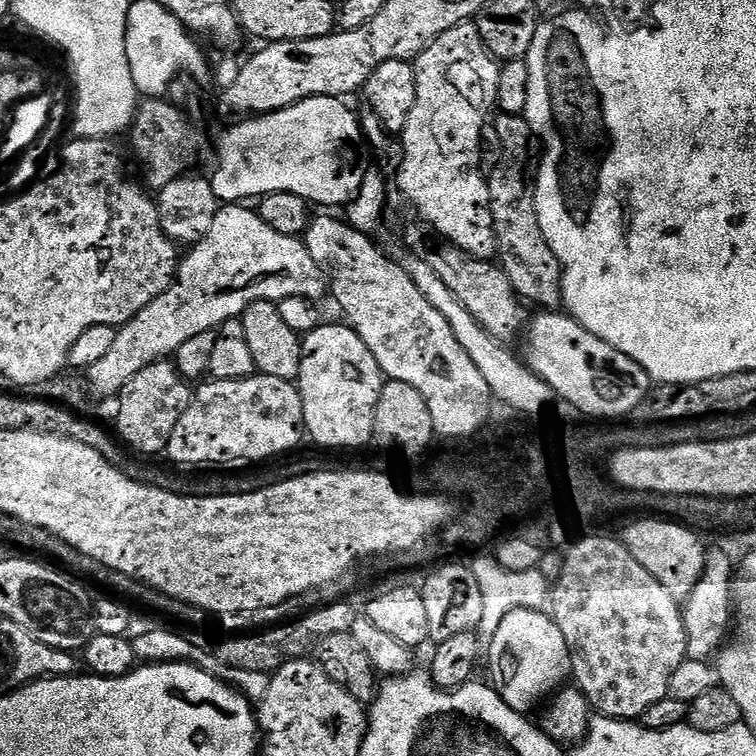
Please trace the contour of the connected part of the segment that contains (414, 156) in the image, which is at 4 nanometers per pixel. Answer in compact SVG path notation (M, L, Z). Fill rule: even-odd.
M469 22L459 24L450 30L446 30L446 34L442 34L434 42L430 42L430 46L416 57L414 61L416 69L416 97L414 98L414 110L410 110L410 118L406 118L406 126L403 132L399 133L398 140L404 143L404 158L400 162L400 173L396 176L396 184L400 187L400 192L420 211L419 219L437 237L443 238L447 243L458 246L466 254L475 256L477 260L492 260L497 255L496 247L496 231L494 230L494 214L490 210L490 190L488 189L488 176L486 172L480 169L480 159L483 158L484 152L480 147L484 144L484 127L489 127L490 117L496 108L496 99L498 98L498 74L501 65L496 57L490 54L490 50L486 50L484 39L480 31L476 29L475 23Z

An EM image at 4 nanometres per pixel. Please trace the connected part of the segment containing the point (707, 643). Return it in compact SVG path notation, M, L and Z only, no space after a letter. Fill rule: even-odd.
M712 552L698 586L686 597L683 605L688 659L711 661L726 643L734 620L734 560L724 552ZM725 635L725 636L724 636Z

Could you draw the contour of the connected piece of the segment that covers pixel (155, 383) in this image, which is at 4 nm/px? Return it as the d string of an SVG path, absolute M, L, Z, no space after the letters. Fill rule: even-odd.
M171 359L159 360L138 370L138 374L134 374L134 378L130 378L130 382L126 382L126 386L122 386L120 391L120 405L116 408L115 435L133 453L143 454L148 458L159 457L156 455L159 452L161 455L167 449L170 434L174 434L178 418L186 414L193 395L189 381L181 376Z

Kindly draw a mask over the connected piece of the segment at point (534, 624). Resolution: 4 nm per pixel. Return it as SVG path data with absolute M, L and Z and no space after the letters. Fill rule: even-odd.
M516 609L506 614L490 639L496 672L504 683L504 688L499 689L500 697L516 712L531 713L531 708L539 700L547 701L565 683L563 680L569 679L572 671L572 651L566 638L562 638L562 630L555 619L546 613L544 610Z

